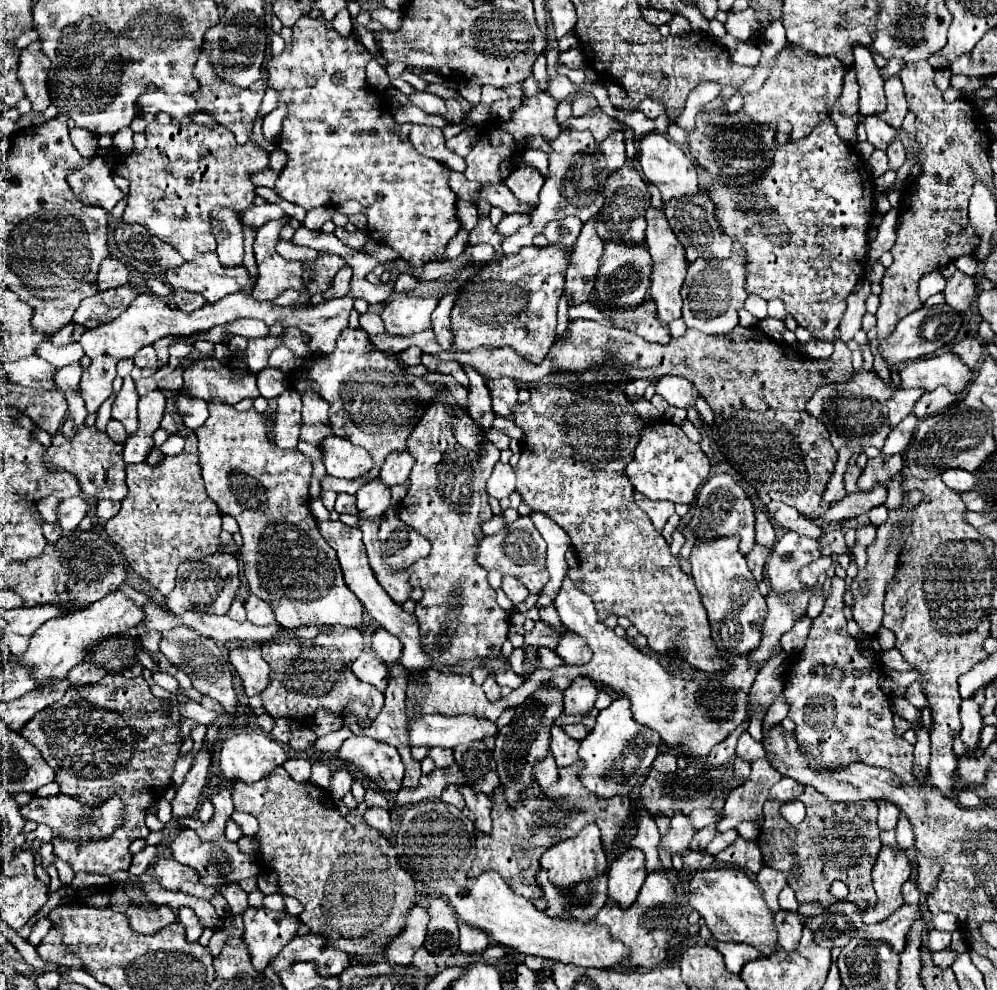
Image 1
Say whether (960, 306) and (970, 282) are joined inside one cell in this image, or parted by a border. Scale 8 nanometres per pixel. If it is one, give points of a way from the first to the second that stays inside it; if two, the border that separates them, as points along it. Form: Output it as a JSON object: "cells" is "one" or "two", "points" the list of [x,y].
{"cells":"one","points":[[963,294]]}

